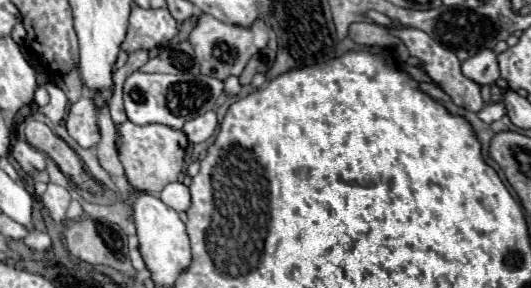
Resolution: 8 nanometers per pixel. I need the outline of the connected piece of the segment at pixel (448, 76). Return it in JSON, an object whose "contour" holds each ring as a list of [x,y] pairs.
{"contour":[[[401,29],[401,31],[391,31],[393,35],[397,35],[409,49],[409,55],[419,57],[423,63],[423,71],[429,73],[429,77],[439,83],[443,87],[443,91],[453,99],[455,105],[467,109],[467,111],[479,111],[479,101],[481,101],[481,85],[471,81],[469,77],[463,77],[459,63],[455,61],[455,53],[451,53],[449,49],[443,49],[435,39],[427,37],[427,33],[423,33],[421,29]]]}

